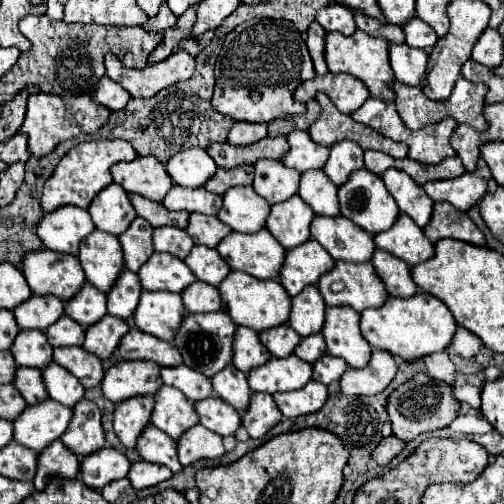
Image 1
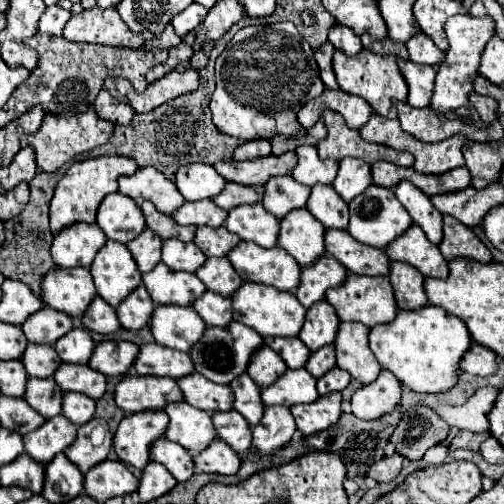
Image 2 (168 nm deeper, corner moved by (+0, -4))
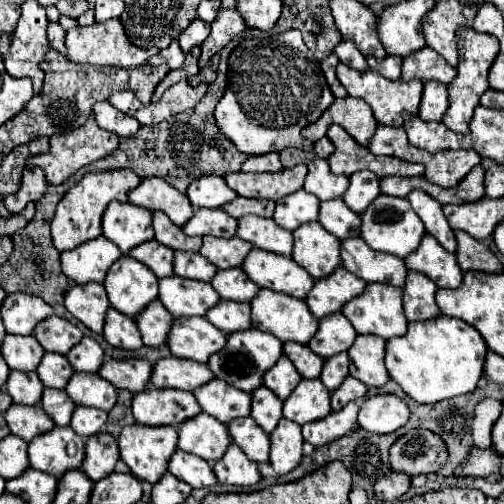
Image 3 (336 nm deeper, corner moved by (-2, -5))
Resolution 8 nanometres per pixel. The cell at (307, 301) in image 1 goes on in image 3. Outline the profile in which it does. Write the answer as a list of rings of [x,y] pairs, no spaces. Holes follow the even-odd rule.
[[[340,312],[328,314],[320,320],[318,332],[310,340],[310,350],[316,352],[322,358],[330,358],[332,354],[344,352],[350,348],[350,344],[356,338],[356,330],[350,326],[346,316]]]

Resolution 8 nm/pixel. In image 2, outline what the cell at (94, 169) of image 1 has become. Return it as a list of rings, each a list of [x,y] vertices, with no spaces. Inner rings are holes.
[[[116,155],[116,157],[96,157],[74,163],[66,175],[60,179],[52,203],[50,203],[50,229],[52,233],[60,233],[62,229],[74,223],[96,223],[96,211],[102,199],[110,193],[118,191],[118,177],[136,173],[138,165],[134,159]]]

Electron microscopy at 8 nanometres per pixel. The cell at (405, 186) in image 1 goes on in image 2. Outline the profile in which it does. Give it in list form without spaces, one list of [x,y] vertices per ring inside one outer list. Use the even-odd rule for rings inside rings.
[[[400,181],[394,187],[394,193],[402,201],[402,205],[406,207],[406,211],[414,219],[414,223],[418,227],[422,227],[422,231],[426,233],[426,237],[434,245],[438,245],[442,241],[442,215],[432,205],[430,197],[426,193],[422,193],[416,185],[408,183],[408,181]]]

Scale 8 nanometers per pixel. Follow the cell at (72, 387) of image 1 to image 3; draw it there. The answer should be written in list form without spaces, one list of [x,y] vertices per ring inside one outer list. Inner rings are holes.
[[[76,406],[70,426],[74,428],[76,434],[80,436],[92,436],[98,434],[104,428],[104,422],[108,418],[108,412],[98,410],[98,408],[88,408],[88,406]]]

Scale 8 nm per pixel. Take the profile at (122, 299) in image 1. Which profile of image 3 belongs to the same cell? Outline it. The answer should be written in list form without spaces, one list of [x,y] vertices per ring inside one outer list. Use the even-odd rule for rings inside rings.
[[[152,300],[150,306],[146,306],[140,314],[136,314],[134,320],[146,346],[160,346],[166,342],[172,314],[166,314],[166,308],[162,306],[162,302]]]

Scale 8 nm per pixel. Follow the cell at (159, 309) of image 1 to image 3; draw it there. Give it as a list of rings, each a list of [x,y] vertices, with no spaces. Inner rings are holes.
[[[204,316],[174,318],[166,344],[178,358],[206,362],[214,350],[220,350],[226,344],[226,334],[214,328]]]

